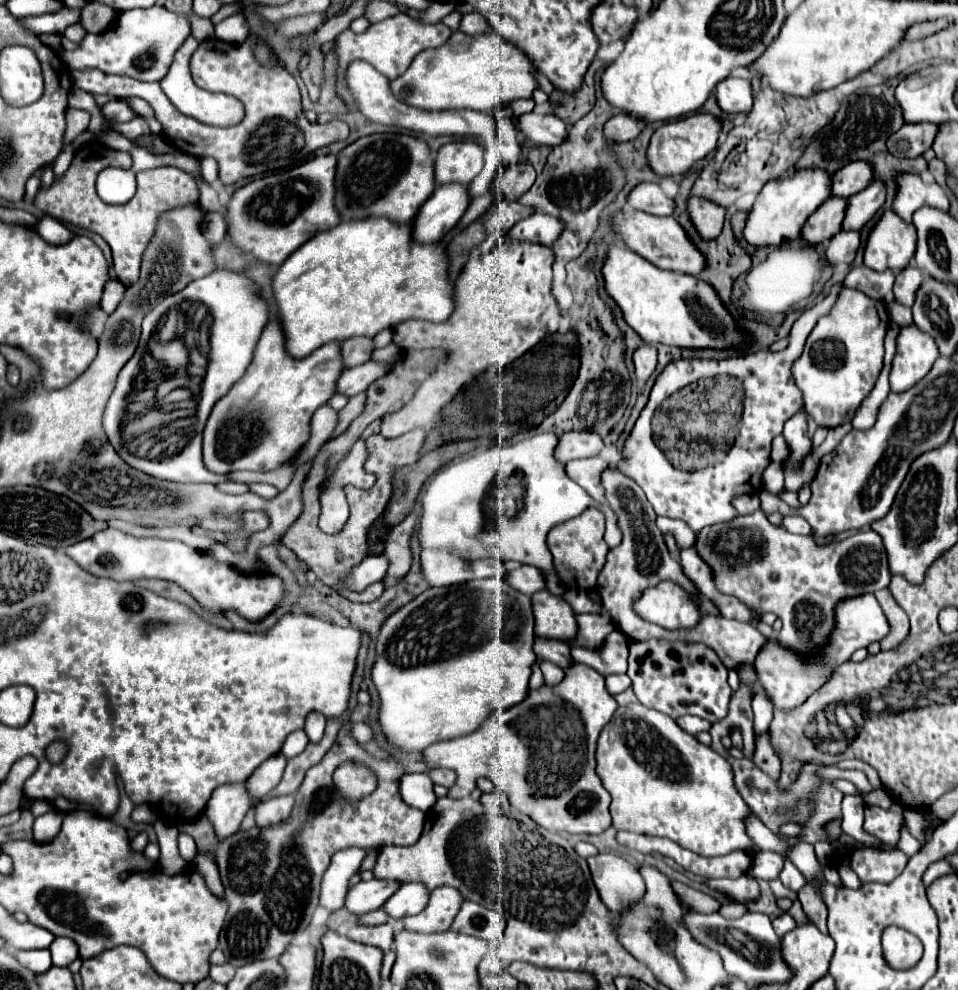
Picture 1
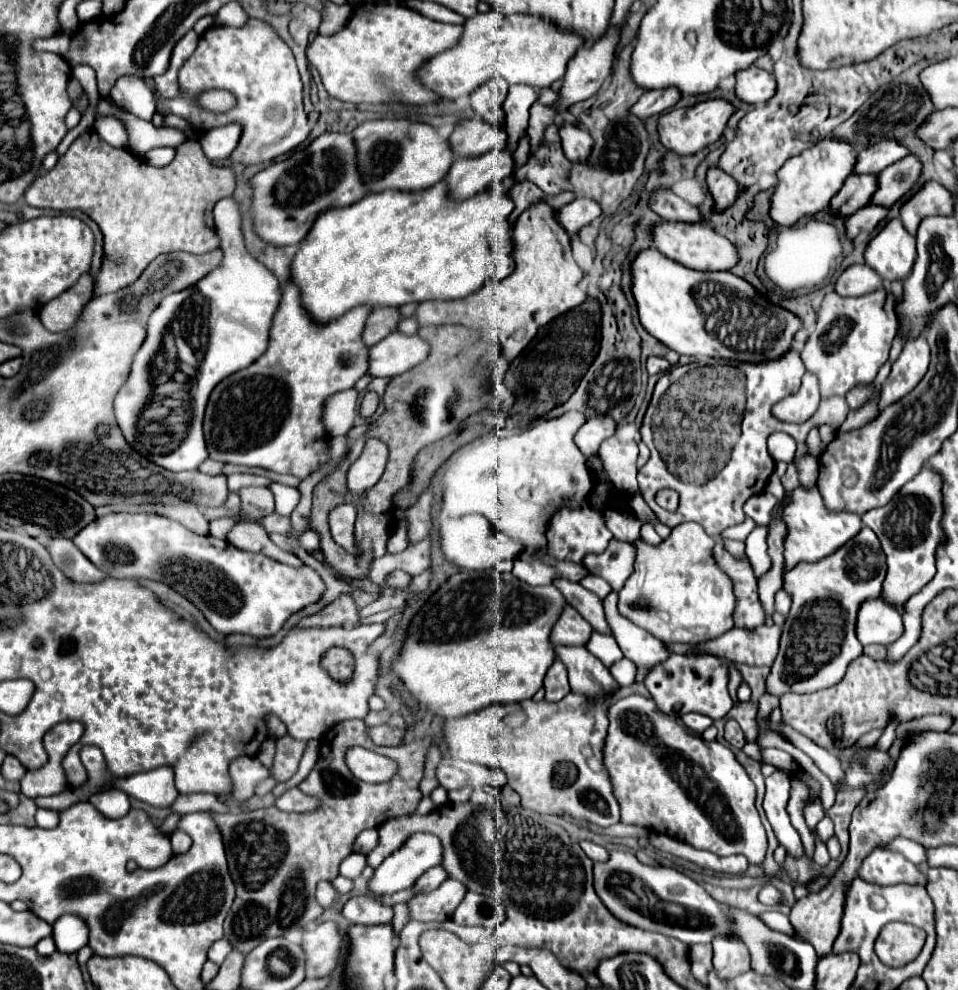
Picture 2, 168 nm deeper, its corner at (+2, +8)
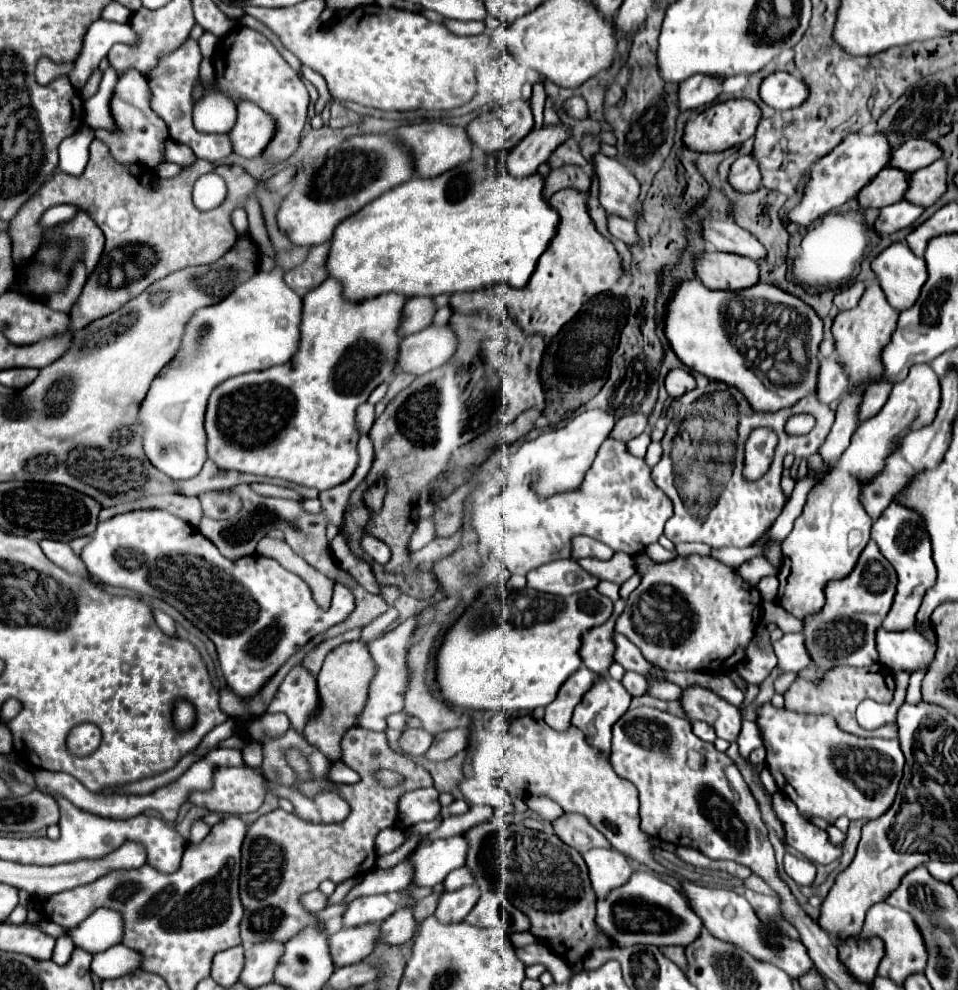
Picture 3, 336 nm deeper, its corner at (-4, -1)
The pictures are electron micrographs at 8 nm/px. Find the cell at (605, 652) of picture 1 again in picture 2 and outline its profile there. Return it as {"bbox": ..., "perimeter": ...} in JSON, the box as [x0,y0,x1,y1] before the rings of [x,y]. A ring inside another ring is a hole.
{"bbox":[585,633,623,667],"perimeter":[[[593,633],[591,641],[587,643],[585,649],[591,651],[597,659],[601,659],[607,667],[611,667],[615,661],[623,659],[623,653],[621,653],[617,641],[607,633]]]}

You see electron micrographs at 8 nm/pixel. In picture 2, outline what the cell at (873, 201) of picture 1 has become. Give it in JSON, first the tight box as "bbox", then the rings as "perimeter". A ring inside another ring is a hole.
{"bbox":[869,155,921,207],"perimeter":[[[911,155],[883,169],[883,173],[879,173],[879,189],[875,191],[875,197],[871,197],[869,203],[887,205],[887,207],[893,205],[913,187],[919,175],[919,169],[921,169],[921,163]]]}

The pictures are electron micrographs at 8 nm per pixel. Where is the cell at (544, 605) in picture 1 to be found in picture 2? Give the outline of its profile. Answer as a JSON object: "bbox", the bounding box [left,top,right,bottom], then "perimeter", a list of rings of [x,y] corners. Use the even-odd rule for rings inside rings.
{"bbox":[551,605,591,645],"perimeter":[[[565,605],[559,621],[555,621],[551,629],[551,643],[553,645],[585,645],[591,635],[591,625],[571,607]]]}

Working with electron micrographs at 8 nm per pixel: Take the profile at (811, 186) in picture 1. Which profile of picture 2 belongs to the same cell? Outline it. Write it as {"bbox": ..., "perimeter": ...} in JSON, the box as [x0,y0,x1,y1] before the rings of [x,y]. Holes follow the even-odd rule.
{"bbox":[769,137,855,227],"perimeter":[[[827,137],[819,141],[819,145],[807,149],[805,153],[789,159],[777,171],[777,185],[771,195],[769,215],[777,225],[793,227],[799,219],[811,217],[823,209],[827,209],[831,197],[841,189],[843,181],[851,175],[851,167],[855,163],[855,151],[849,143]]]}

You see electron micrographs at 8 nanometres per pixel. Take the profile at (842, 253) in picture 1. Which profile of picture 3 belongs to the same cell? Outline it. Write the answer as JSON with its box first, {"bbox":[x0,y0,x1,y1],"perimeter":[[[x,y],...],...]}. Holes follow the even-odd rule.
{"bbox":[875,200,923,236],"perimeter":[[[901,200],[897,204],[891,204],[891,206],[885,206],[881,210],[881,216],[879,220],[875,222],[875,230],[883,236],[883,234],[891,234],[891,232],[897,232],[901,228],[909,228],[921,214],[923,214],[923,206],[917,206],[917,204],[911,204],[907,200]]]}

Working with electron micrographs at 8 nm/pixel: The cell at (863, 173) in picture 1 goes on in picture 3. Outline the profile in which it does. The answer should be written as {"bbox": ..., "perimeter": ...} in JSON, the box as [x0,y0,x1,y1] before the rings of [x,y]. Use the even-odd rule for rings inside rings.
{"bbox":[891,138,941,174],"perimeter":[[[913,138],[893,152],[891,166],[897,166],[903,172],[911,174],[923,166],[933,164],[939,158],[941,158],[941,148],[935,142],[929,142],[923,138]]]}

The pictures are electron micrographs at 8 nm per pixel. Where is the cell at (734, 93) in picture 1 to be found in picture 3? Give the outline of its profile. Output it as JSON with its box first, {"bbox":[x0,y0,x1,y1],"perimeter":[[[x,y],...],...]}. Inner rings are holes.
{"bbox":[761,72,809,110],"perimeter":[[[773,72],[761,84],[761,98],[775,110],[789,110],[801,106],[809,98],[809,88],[803,78],[789,72]]]}

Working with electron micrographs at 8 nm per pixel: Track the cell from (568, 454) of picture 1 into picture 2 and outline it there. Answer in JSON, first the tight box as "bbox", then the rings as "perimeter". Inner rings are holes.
{"bbox":[575,417,615,457],"perimeter":[[[593,417],[585,421],[575,433],[575,445],[585,457],[595,457],[603,439],[611,437],[615,431],[615,421],[611,417]]]}

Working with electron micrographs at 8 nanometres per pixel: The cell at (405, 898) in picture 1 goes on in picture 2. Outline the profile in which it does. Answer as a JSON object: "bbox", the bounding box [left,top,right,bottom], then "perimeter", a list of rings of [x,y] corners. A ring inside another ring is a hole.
{"bbox":[413,865,447,893],"perimeter":[[[437,865],[437,867],[431,867],[419,881],[415,881],[413,889],[415,893],[429,893],[429,891],[435,891],[445,879],[447,879],[447,873]]]}

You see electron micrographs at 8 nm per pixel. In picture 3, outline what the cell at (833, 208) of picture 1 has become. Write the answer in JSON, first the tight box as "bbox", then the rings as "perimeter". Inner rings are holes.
{"bbox":[861,166,909,208],"perimeter":[[[893,166],[883,168],[861,192],[861,208],[883,208],[895,202],[901,202],[909,184],[909,174]]]}

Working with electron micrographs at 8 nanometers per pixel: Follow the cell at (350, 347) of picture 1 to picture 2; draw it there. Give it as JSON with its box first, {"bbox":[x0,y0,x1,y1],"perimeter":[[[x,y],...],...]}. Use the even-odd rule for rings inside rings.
{"bbox":[361,309,399,347],"perimeter":[[[375,309],[365,323],[365,329],[361,333],[361,339],[367,347],[373,347],[381,339],[385,339],[389,333],[395,331],[399,323],[399,313],[397,309]]]}

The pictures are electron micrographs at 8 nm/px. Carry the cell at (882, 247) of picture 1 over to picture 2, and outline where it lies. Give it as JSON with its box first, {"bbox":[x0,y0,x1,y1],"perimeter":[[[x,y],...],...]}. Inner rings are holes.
{"bbox":[865,219,915,281],"perimeter":[[[891,219],[865,251],[865,263],[875,269],[885,281],[901,281],[913,267],[915,237],[903,229],[899,219]]]}

